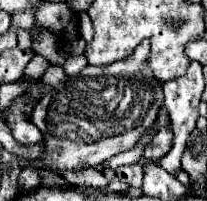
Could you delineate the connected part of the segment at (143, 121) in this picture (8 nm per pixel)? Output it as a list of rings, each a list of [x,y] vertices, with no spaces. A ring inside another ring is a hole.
[[[144,39],[128,59],[120,59],[112,65],[102,65],[102,67],[88,65],[80,71],[80,77],[78,75],[68,77],[64,83],[58,83],[56,87],[44,93],[44,97],[34,107],[30,121],[44,133],[46,167],[72,171],[78,165],[98,165],[122,151],[136,147],[136,143],[154,127],[164,103],[164,95],[162,95],[162,83],[158,83],[158,79],[148,67],[148,51],[150,43],[148,39]]]

